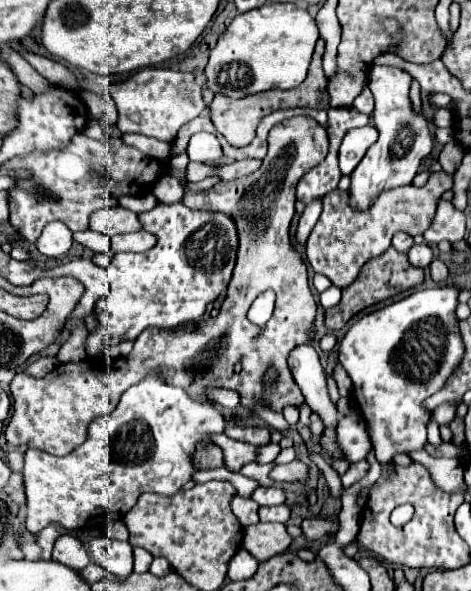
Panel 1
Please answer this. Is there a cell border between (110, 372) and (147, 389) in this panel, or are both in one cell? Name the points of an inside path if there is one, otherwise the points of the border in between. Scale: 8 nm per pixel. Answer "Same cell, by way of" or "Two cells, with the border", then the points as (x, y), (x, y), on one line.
Two cells, with the border (117, 406), (122, 394), (130, 386), (146, 379), (148, 374), (156, 373), (158, 376), (161, 376), (161, 379), (164, 379), (166, 384), (175, 387)

